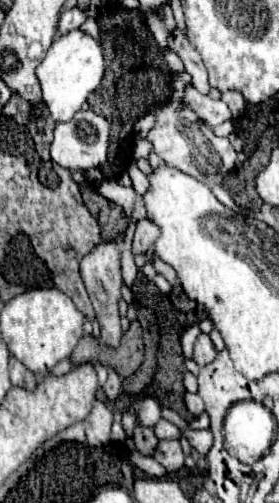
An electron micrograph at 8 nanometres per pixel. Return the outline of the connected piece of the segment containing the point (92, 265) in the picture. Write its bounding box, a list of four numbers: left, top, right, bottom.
[80,242,122,348]

